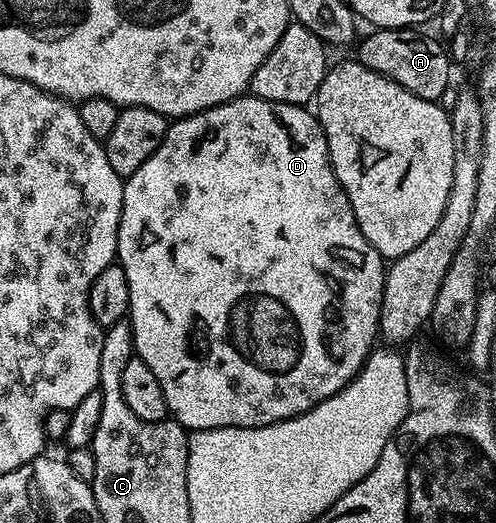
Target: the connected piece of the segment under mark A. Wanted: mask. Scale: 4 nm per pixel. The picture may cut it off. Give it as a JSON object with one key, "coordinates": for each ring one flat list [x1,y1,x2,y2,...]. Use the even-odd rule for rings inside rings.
{"coordinates":[[374,28,366,39,363,37,357,43,356,60,364,64,364,68,372,68,380,76,408,88,416,96,429,102,438,102,441,94,450,86,450,68,452,61,447,53,447,47,434,38,429,38,418,28,399,28,388,30],[362,42,362,43,361,43]]}

